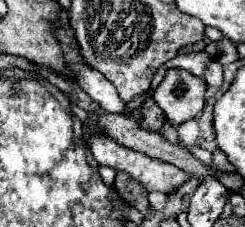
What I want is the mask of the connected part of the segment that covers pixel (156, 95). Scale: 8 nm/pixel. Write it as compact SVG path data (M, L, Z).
M169 69L153 91L153 99L163 109L173 127L201 115L205 105L205 81L183 69Z

